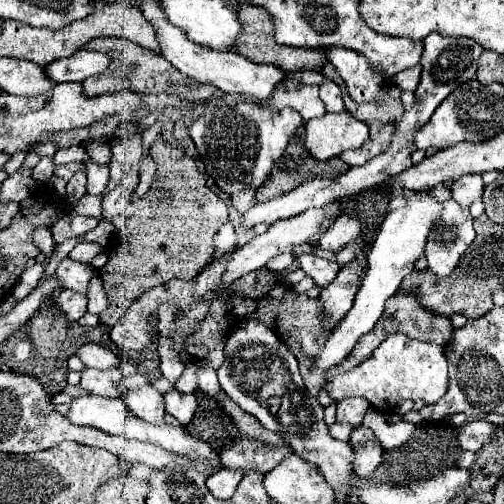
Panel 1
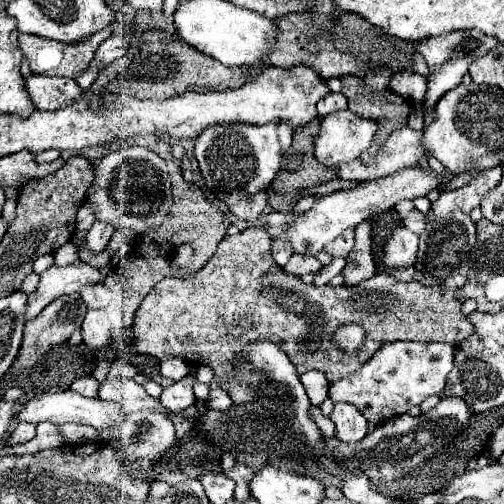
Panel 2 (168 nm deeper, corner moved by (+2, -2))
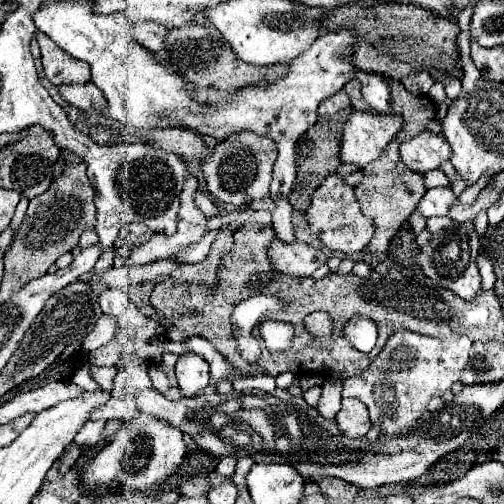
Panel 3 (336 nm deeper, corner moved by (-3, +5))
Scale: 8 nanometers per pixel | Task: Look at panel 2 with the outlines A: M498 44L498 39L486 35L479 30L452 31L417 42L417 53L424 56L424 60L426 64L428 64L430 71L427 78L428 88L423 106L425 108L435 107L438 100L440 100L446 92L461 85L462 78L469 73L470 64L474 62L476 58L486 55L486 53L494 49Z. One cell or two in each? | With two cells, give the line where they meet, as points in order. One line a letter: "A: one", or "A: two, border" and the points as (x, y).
A: one

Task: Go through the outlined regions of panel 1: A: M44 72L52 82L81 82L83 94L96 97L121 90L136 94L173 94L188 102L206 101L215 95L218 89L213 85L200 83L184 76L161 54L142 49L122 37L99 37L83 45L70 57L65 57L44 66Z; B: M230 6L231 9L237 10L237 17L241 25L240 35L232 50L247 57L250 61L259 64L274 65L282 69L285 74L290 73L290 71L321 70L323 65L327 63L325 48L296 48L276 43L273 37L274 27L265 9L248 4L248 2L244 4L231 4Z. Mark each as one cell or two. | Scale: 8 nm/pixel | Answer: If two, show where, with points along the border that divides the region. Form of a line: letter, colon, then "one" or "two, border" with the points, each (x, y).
A: two, border (81, 50), (98, 49), (104, 52), (110, 60), (104, 70), (88, 76), (81, 82)
B: one

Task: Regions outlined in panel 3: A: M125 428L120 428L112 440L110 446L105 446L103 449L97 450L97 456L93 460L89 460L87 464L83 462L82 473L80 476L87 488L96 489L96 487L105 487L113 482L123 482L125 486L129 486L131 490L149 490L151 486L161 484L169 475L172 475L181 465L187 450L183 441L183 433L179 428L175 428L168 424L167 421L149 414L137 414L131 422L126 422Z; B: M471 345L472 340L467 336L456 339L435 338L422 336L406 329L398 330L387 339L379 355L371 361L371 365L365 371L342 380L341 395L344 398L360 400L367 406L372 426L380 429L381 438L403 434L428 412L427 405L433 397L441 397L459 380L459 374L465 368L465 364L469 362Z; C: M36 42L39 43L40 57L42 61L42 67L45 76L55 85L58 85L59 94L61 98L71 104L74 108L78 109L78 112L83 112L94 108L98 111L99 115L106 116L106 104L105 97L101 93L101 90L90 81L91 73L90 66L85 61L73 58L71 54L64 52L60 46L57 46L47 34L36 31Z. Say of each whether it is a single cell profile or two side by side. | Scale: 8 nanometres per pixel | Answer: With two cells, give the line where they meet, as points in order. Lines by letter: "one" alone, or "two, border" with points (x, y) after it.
A: one
B: one
C: two, border (89, 81), (61, 83), (58, 85)

